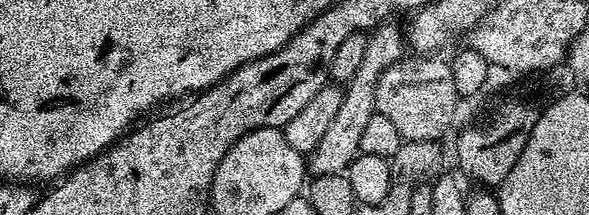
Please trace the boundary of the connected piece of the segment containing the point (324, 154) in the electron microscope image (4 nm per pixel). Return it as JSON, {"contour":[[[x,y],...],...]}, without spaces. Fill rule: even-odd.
{"contour":[[[389,21],[381,23],[368,35],[366,43],[366,54],[362,57],[362,62],[358,72],[354,77],[347,80],[343,88],[342,106],[338,108],[338,114],[334,116],[333,123],[326,129],[326,134],[322,141],[310,153],[310,171],[313,176],[318,175],[339,175],[347,172],[348,166],[356,160],[359,154],[362,132],[366,129],[366,124],[370,117],[375,114],[376,102],[374,93],[378,77],[390,67],[390,65],[403,58],[406,51],[406,39],[403,30]]]}

